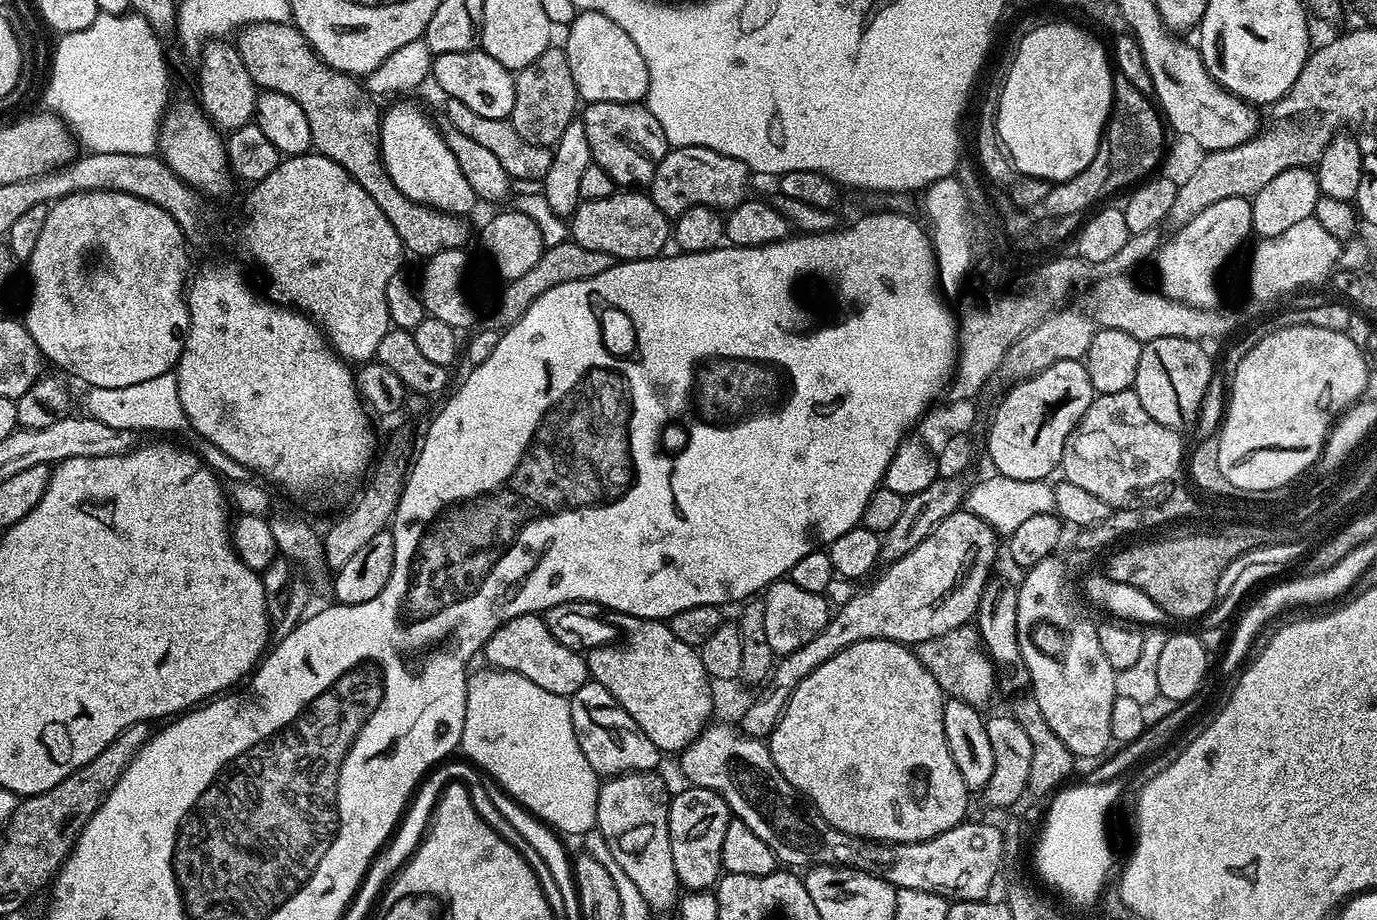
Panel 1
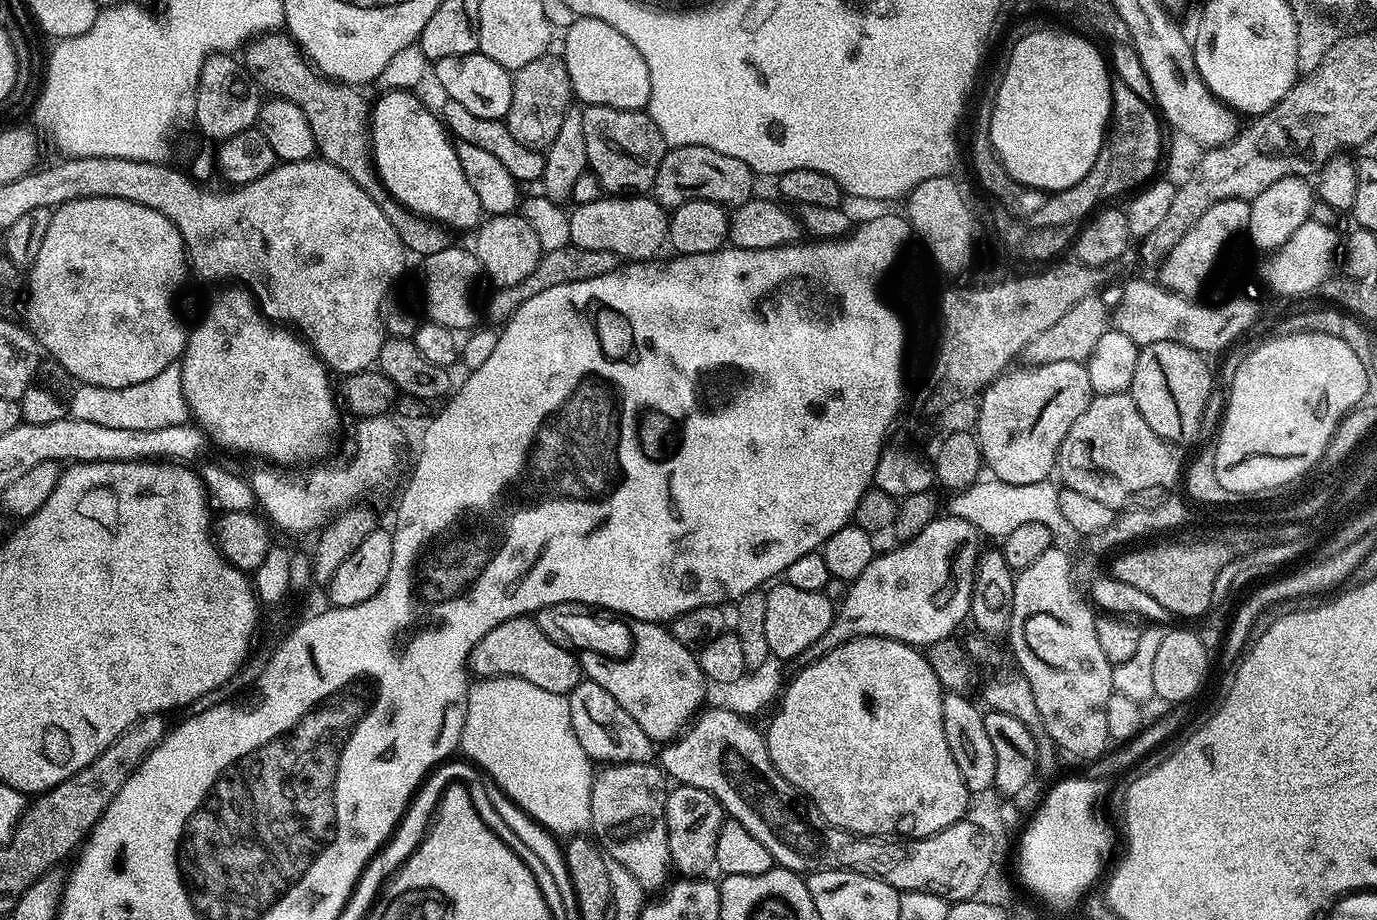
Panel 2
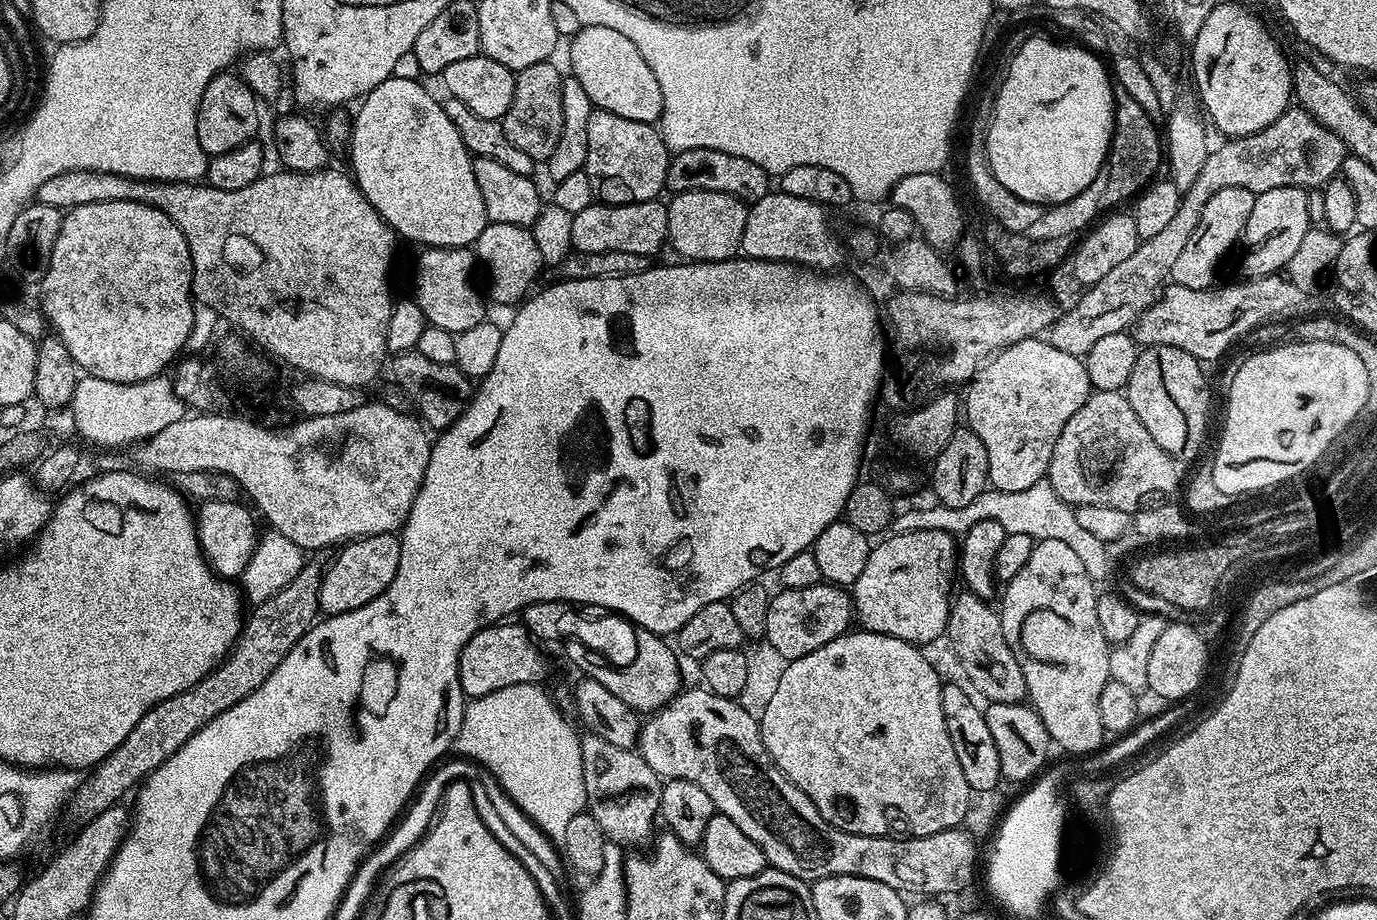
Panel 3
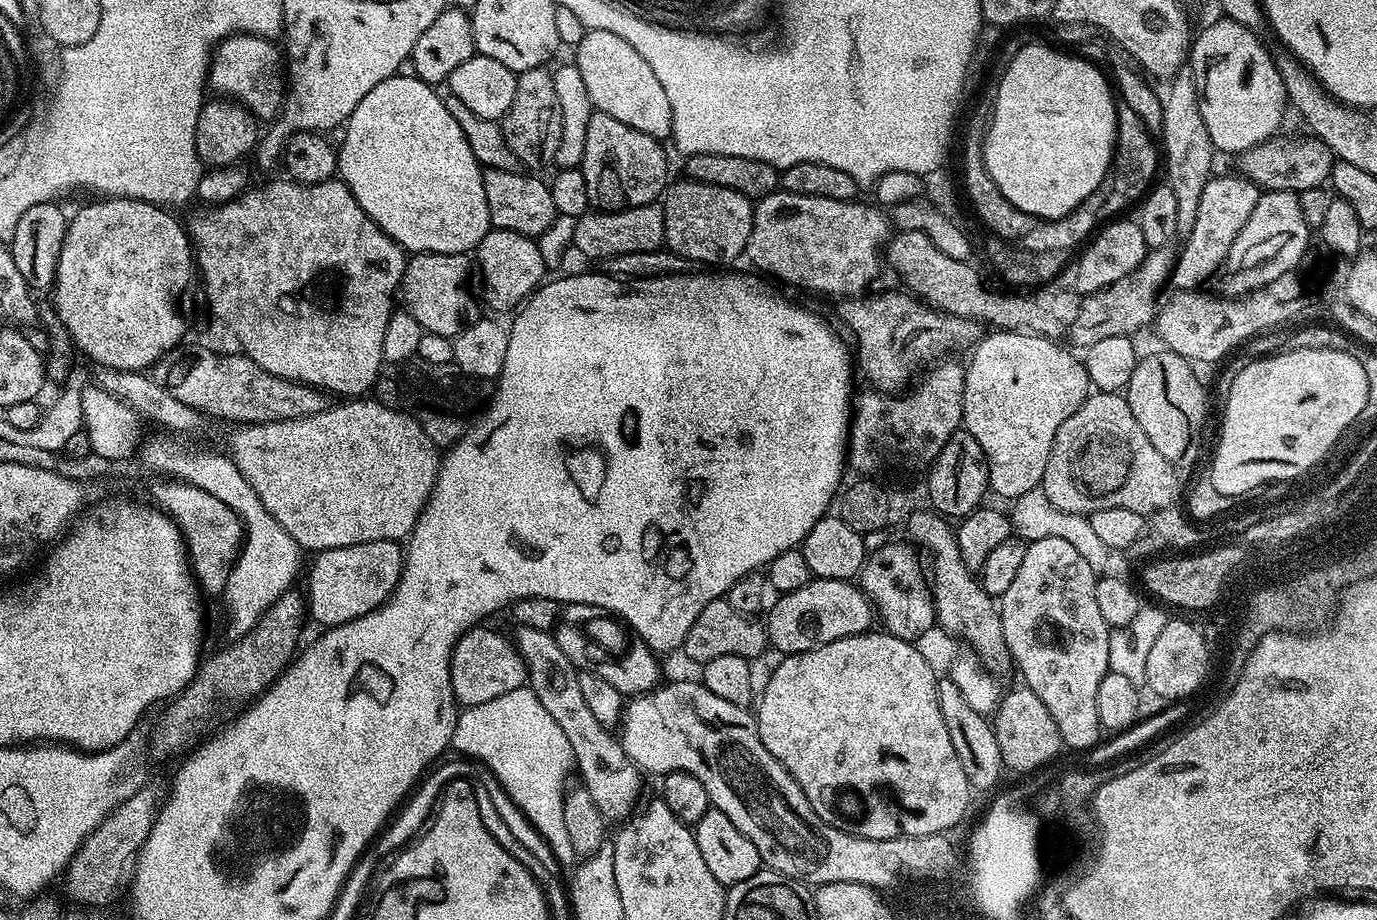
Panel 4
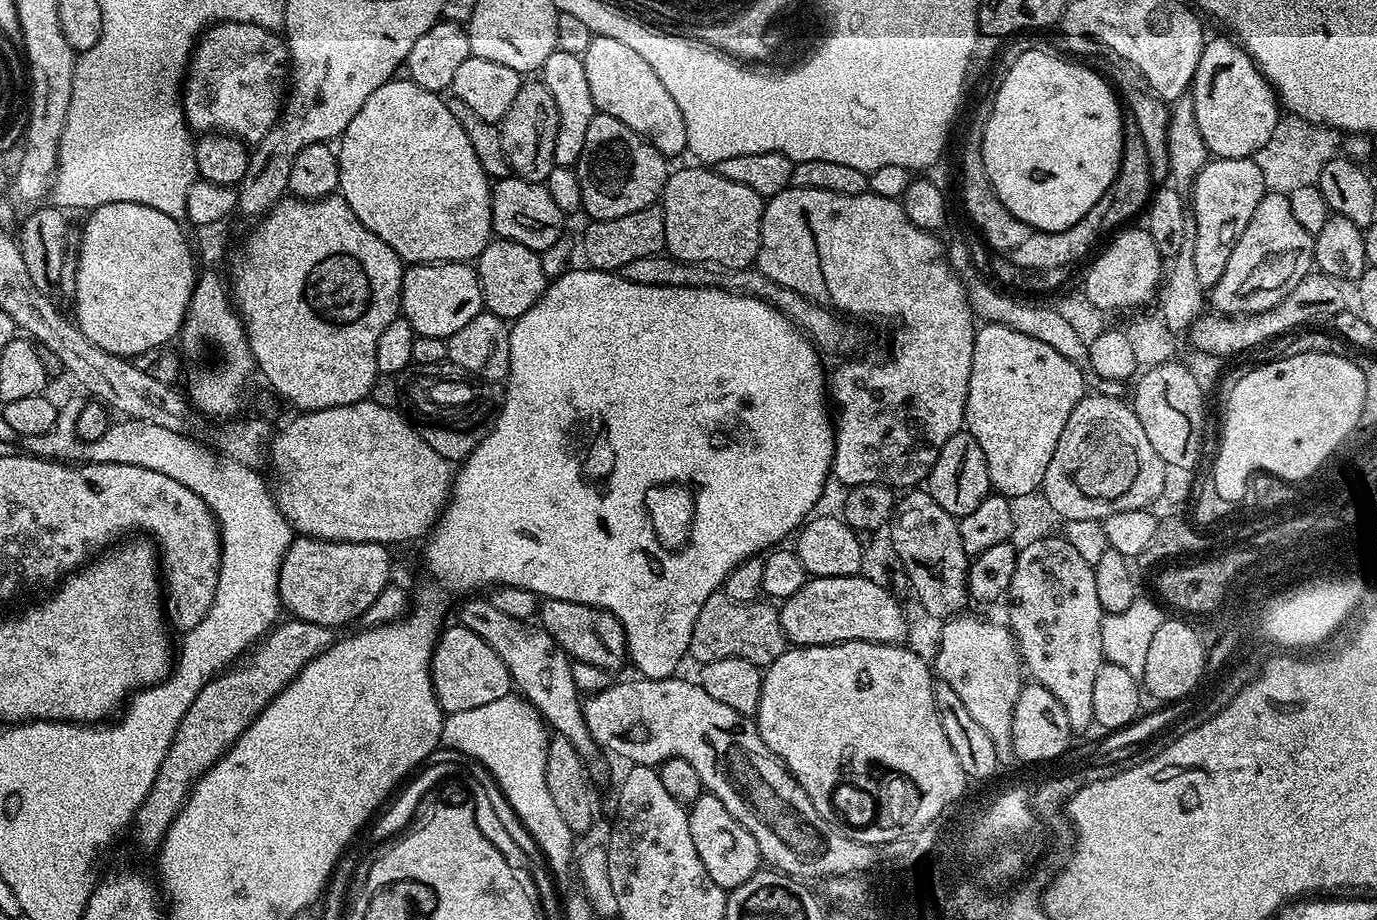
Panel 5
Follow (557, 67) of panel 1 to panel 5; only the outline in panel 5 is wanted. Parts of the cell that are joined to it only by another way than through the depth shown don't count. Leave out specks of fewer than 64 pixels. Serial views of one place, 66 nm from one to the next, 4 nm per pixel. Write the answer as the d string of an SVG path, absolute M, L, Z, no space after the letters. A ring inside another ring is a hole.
M525 79L498 127L509 169L523 180L544 184L554 166L554 138L558 138L558 106L554 106L554 94L539 79Z

